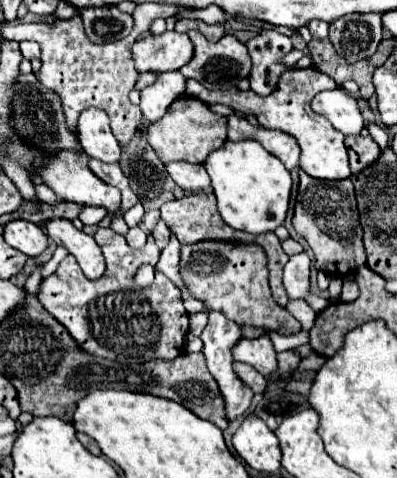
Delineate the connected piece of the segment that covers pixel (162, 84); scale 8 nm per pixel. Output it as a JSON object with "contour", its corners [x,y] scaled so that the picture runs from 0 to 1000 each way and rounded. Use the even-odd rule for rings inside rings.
{"contour":[[[433,146],[433,151],[403,155],[398,167],[383,180],[363,184],[353,192],[353,201],[358,201],[353,230],[358,230],[363,247],[378,251],[378,255],[403,251],[418,238],[423,222],[448,201],[448,180],[443,176],[463,176],[463,172],[469,172],[469,163],[458,159],[458,151],[453,146]]]}

